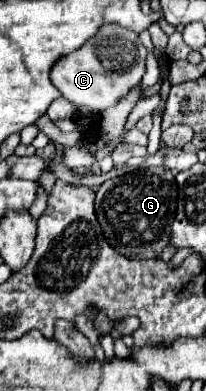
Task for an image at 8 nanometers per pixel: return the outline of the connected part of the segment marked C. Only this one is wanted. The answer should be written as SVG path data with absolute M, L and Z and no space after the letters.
M105 23L95 37L91 37L77 51L63 55L51 67L51 81L75 107L105 111L141 81L145 73L145 57L147 49L135 31L123 29L115 23Z

